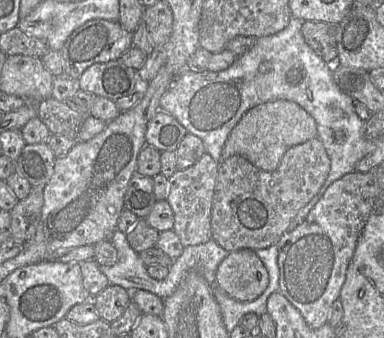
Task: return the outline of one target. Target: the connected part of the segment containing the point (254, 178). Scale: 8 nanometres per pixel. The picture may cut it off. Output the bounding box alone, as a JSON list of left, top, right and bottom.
[212,136,330,252]

